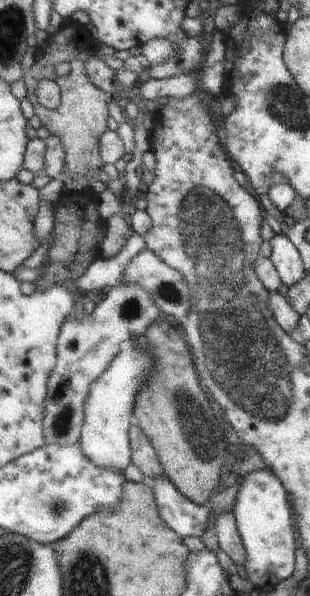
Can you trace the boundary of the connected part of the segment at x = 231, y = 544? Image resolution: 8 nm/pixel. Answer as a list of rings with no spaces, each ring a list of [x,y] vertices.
[[[233,513],[219,515],[216,517],[214,524],[220,549],[224,551],[239,570],[242,571],[247,562],[247,553],[240,534],[238,533]]]

